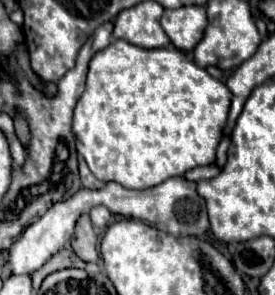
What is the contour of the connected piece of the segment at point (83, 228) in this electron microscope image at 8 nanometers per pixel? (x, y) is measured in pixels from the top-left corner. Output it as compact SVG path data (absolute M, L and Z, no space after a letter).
M84 213L78 221L76 221L76 229L74 229L74 239L72 239L72 249L74 253L82 259L82 261L98 261L98 251L96 251L96 243L98 243L98 235L90 223L90 215Z

